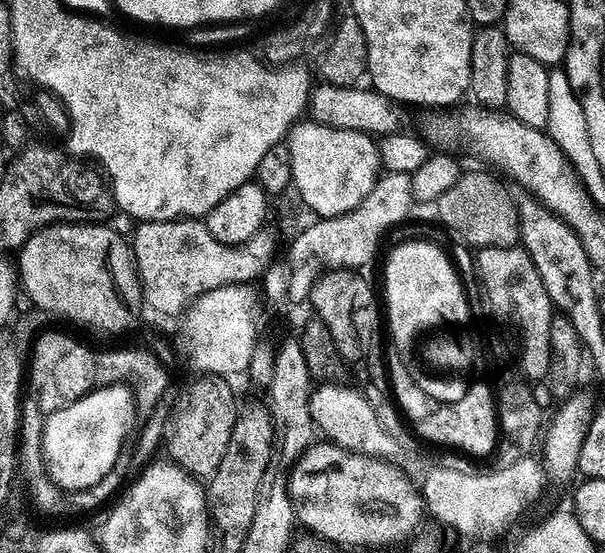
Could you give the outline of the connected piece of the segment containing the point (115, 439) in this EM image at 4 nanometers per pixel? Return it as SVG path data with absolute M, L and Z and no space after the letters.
M122 385L97 387L89 395L83 395L69 407L47 412L44 432L41 437L44 468L56 486L69 493L78 493L87 487L96 489L113 474L112 466L120 455L124 434L128 431L128 414L132 411L132 401Z

